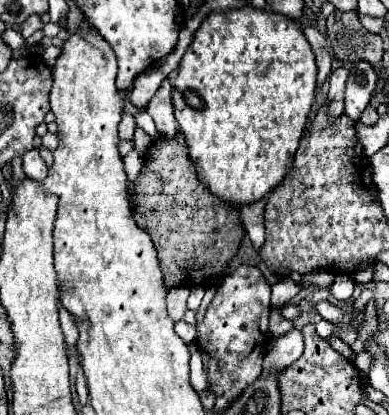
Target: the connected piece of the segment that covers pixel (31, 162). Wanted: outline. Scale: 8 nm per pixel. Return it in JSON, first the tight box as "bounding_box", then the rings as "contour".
{"bounding_box":[24,149,48,181],"contour":[[[32,149],[24,155],[24,173],[30,177],[30,179],[36,179],[36,181],[44,181],[46,175],[48,175],[48,165],[44,163],[44,159],[40,157],[38,149]]]}

